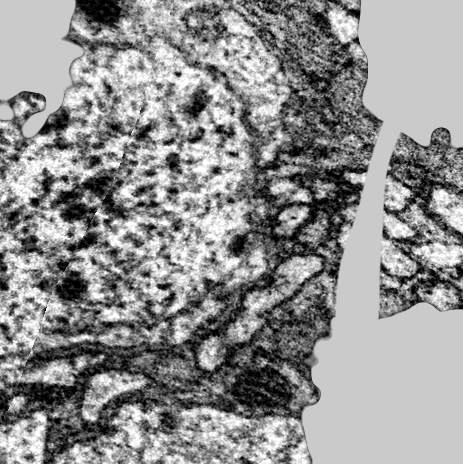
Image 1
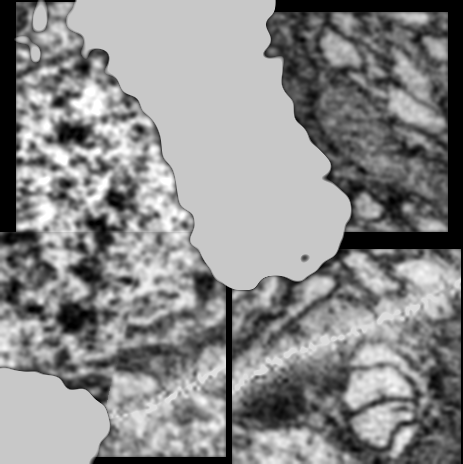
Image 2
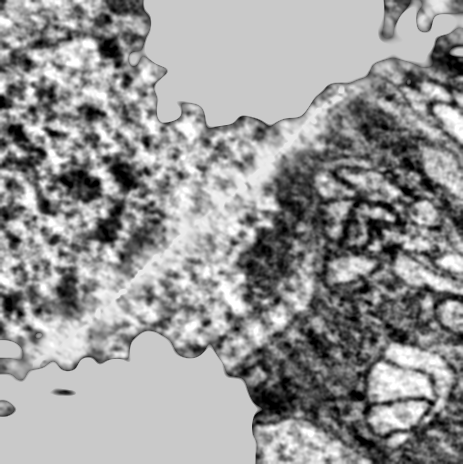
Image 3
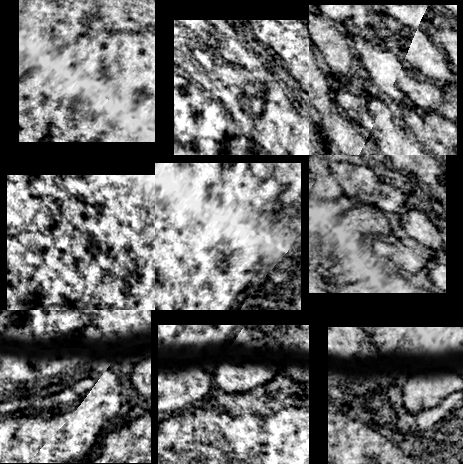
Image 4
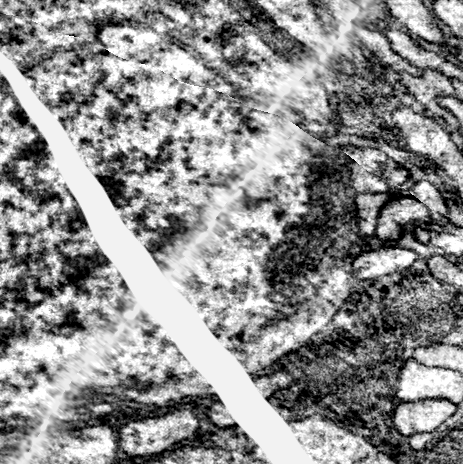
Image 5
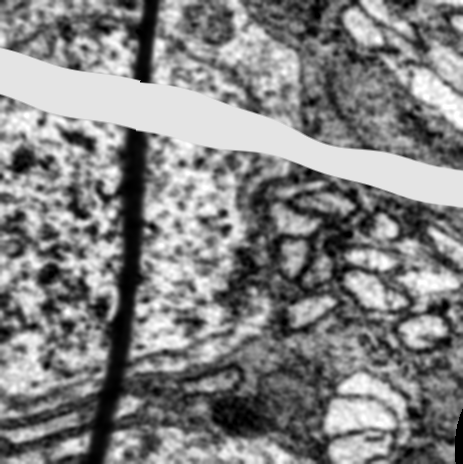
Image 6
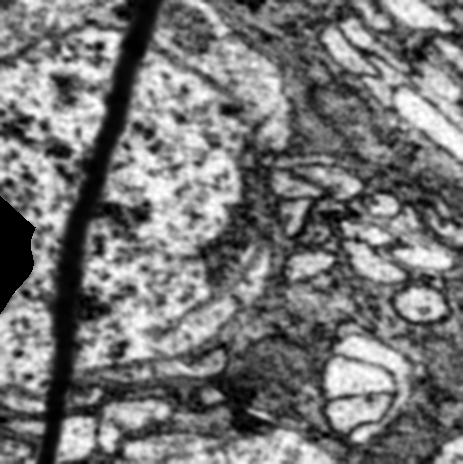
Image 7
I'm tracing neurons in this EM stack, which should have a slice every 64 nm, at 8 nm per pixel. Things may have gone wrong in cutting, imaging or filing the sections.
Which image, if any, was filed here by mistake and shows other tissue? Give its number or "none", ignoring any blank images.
none

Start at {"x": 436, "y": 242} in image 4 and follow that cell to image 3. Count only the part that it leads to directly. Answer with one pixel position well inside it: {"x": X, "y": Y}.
{"x": 422, "y": 212}

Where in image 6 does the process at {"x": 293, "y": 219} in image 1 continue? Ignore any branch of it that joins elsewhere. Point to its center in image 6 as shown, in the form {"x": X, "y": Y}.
{"x": 293, "y": 258}

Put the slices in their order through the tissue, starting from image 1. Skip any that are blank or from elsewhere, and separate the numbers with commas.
1, 2, 6, 7, 3, 5, 4

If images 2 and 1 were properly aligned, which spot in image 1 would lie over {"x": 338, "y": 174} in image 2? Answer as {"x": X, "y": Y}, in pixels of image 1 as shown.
{"x": 357, "y": 161}

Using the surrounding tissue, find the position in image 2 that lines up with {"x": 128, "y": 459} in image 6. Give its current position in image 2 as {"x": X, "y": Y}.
{"x": 160, "y": 431}

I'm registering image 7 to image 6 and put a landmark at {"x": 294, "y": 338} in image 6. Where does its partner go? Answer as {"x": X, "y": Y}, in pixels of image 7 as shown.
{"x": 286, "y": 296}

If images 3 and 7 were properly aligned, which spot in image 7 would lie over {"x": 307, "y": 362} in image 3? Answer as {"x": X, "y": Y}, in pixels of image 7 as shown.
{"x": 267, "y": 355}

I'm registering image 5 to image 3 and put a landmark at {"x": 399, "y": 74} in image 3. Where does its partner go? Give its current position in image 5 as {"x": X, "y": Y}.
{"x": 395, "y": 56}

